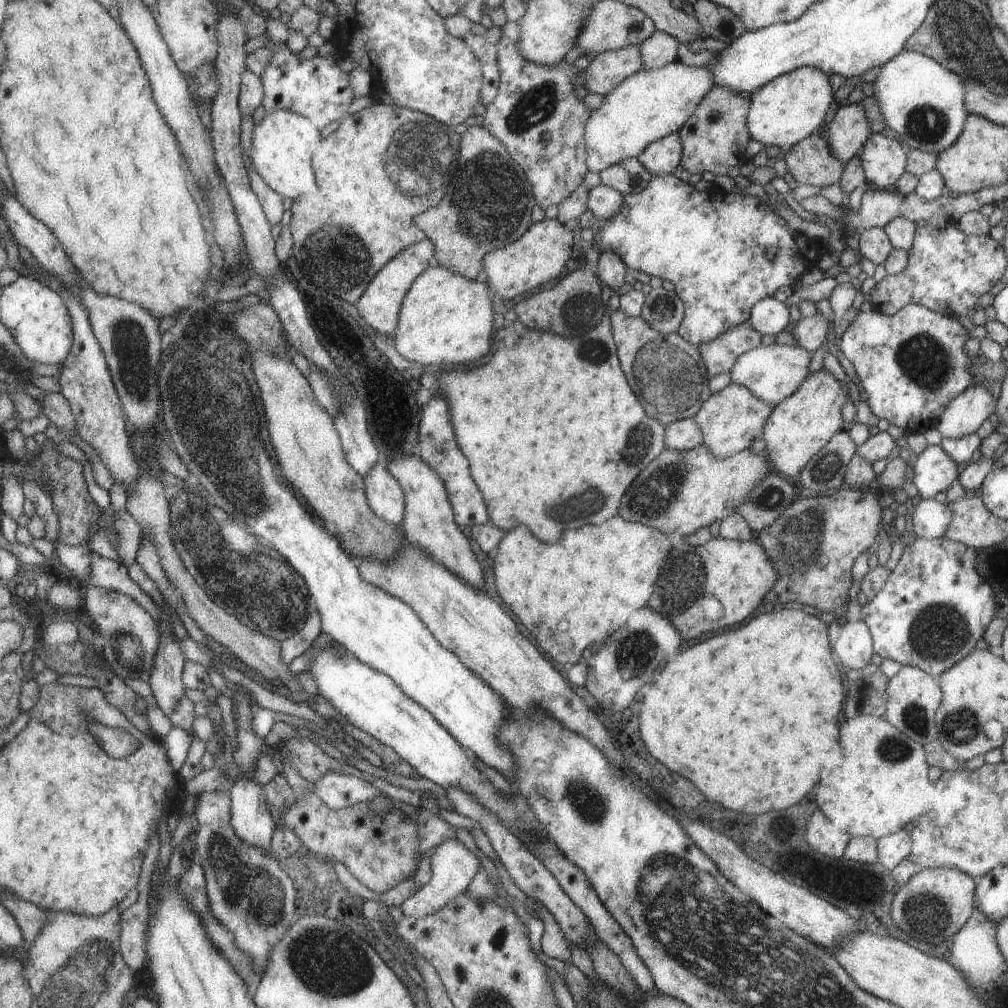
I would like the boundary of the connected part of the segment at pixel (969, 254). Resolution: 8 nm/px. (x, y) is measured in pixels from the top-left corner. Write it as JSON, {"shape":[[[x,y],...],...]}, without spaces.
{"shape":[[[941,216],[916,221],[915,236],[912,247],[908,250],[908,259],[903,271],[894,275],[885,275],[875,283],[866,296],[871,308],[884,315],[892,315],[906,304],[924,306],[946,317],[956,316],[971,317],[975,310],[975,302],[983,292],[989,292],[991,286],[1001,278],[1007,264],[1007,256],[1003,254],[1001,244],[993,242],[989,235],[973,236],[955,228],[953,222]]]}

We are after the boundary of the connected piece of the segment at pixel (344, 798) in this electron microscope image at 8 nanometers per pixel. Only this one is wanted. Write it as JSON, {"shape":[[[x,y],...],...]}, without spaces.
{"shape":[[[329,771],[315,783],[316,793],[332,809],[341,810],[361,801],[372,801],[380,794],[365,779],[344,773]]]}

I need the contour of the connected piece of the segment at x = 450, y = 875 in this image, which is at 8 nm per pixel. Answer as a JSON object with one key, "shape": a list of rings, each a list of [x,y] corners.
{"shape":[[[453,838],[439,843],[430,857],[430,881],[398,905],[401,914],[406,917],[423,918],[434,913],[450,898],[465,889],[475,872],[479,870],[479,866],[477,856],[469,851],[461,841]]]}

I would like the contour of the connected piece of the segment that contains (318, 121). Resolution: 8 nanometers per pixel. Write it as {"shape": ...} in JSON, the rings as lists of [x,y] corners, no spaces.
{"shape":[[[270,41],[267,45],[274,48],[273,58],[261,75],[265,89],[263,106],[267,113],[283,109],[293,111],[309,117],[319,128],[327,126],[333,120],[341,122],[348,116],[347,110],[356,97],[353,96],[353,88],[349,84],[349,73],[343,72],[334,59],[316,55],[310,59],[301,60],[297,53],[293,52],[286,44],[276,47]]]}

